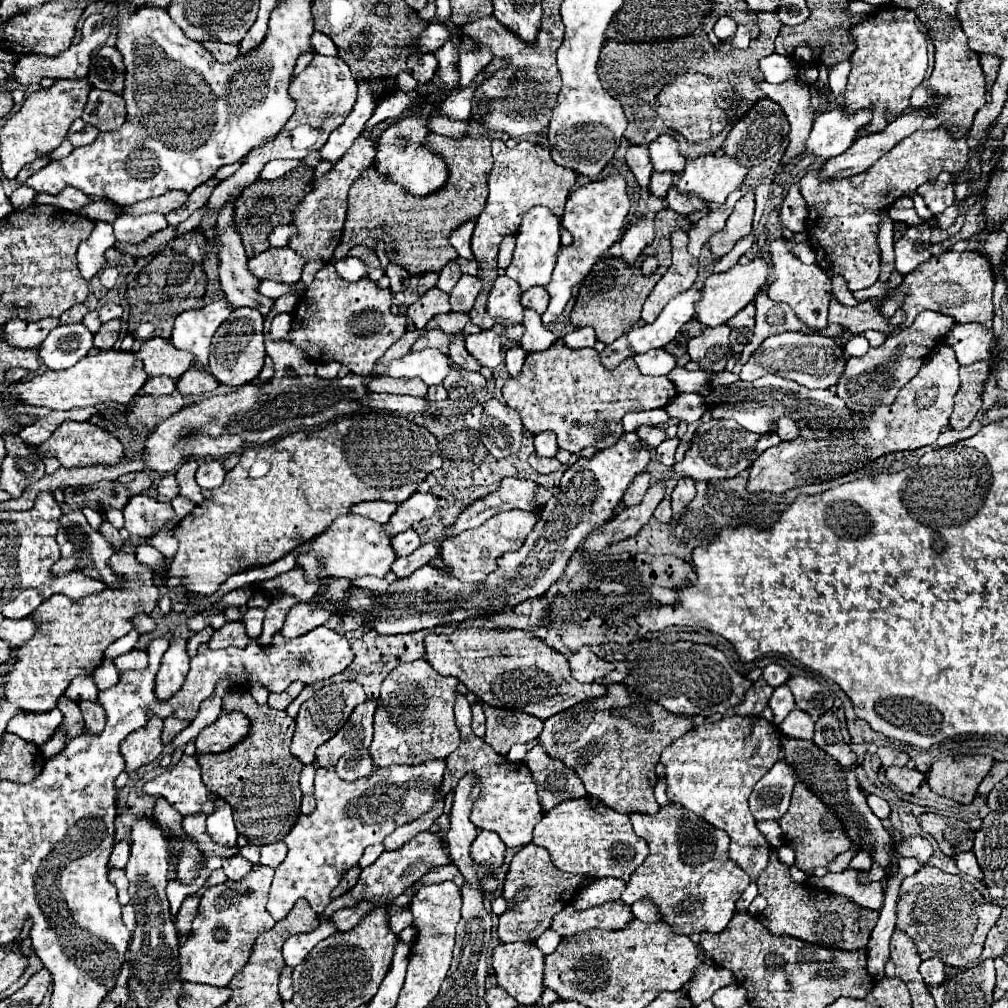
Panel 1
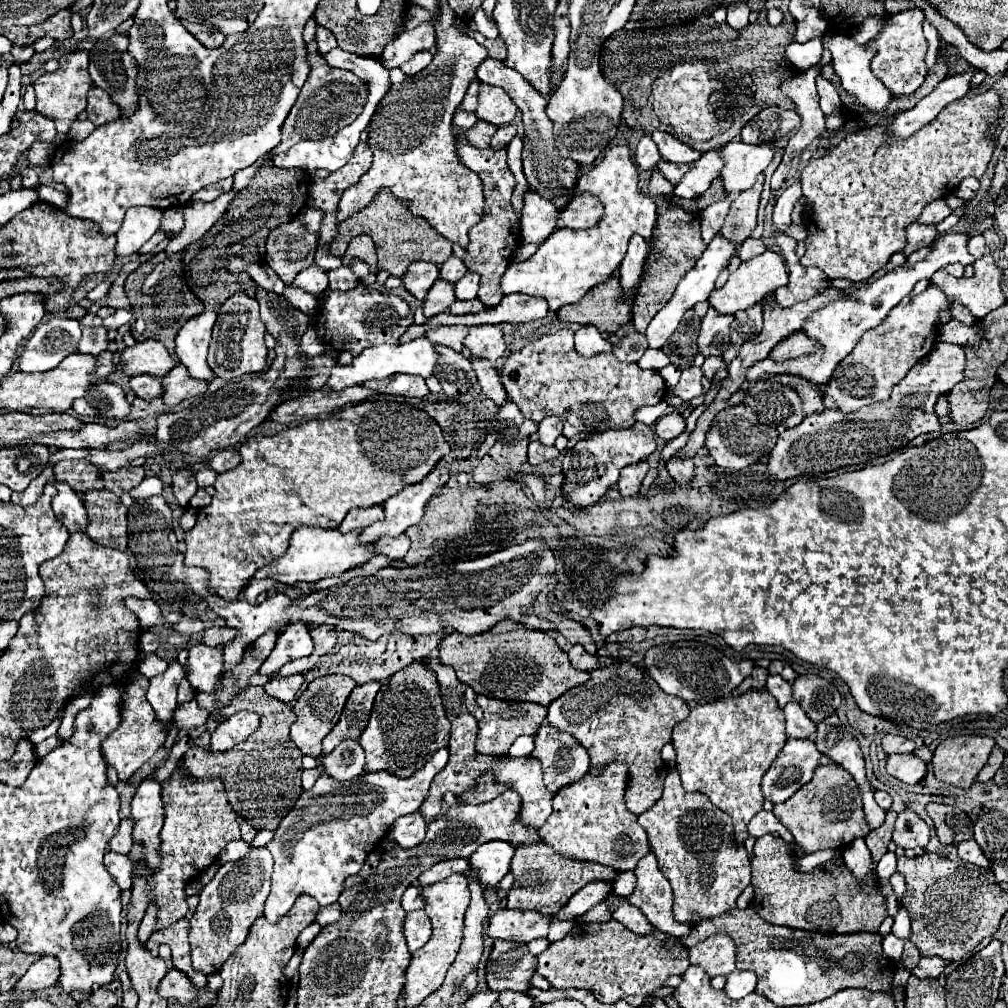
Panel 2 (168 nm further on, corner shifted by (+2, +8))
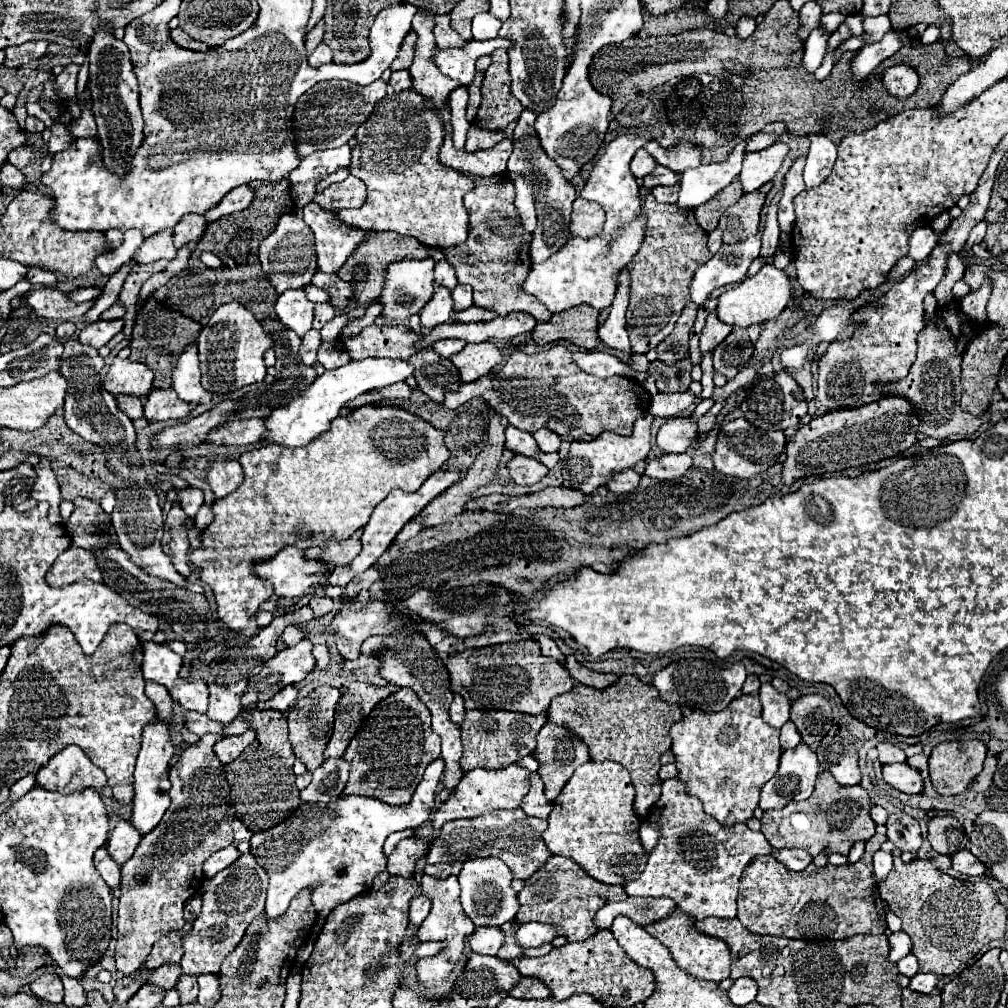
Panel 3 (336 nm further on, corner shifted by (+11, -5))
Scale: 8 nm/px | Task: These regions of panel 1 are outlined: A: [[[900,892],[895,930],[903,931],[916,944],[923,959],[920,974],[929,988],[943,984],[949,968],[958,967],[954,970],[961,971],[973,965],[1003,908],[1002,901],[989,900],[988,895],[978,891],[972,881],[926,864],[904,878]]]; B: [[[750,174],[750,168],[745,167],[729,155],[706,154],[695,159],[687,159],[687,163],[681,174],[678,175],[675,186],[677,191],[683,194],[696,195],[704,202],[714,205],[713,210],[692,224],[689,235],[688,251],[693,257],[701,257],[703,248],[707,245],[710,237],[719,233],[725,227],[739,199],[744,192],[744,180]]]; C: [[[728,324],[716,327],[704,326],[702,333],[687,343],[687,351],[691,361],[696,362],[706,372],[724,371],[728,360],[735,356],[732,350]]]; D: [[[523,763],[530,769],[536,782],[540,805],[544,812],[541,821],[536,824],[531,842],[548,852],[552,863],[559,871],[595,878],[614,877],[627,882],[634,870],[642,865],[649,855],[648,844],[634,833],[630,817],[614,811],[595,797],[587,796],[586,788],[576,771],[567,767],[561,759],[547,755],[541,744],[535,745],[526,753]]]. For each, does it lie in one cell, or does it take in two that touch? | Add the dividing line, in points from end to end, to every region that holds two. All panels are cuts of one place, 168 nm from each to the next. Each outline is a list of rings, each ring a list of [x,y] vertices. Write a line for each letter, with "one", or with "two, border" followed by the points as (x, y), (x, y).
A: two, border (923, 960), (937, 957), (948, 968)
B: two, border (743, 189), (734, 190), (723, 202), (714, 207)
C: one
D: two, border (587, 796), (563, 800), (544, 812)

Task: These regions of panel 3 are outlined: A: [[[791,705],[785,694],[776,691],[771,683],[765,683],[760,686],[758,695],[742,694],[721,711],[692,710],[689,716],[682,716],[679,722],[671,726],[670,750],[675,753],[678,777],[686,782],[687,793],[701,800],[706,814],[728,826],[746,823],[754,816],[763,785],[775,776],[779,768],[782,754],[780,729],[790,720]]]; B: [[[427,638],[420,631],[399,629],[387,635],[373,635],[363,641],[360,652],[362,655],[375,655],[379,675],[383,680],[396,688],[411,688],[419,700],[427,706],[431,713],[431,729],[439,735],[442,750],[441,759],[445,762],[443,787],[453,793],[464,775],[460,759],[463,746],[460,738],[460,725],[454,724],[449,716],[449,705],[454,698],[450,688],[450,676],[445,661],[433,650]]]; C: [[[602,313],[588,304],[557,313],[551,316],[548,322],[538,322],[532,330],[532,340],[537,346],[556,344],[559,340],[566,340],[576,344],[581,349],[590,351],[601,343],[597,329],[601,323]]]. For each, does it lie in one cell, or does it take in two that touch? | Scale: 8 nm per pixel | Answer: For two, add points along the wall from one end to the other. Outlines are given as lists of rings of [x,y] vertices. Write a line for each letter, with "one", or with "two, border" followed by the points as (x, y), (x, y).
A: two, border (758, 694), (761, 704), (761, 717), (767, 723), (779, 729)
B: one
C: one

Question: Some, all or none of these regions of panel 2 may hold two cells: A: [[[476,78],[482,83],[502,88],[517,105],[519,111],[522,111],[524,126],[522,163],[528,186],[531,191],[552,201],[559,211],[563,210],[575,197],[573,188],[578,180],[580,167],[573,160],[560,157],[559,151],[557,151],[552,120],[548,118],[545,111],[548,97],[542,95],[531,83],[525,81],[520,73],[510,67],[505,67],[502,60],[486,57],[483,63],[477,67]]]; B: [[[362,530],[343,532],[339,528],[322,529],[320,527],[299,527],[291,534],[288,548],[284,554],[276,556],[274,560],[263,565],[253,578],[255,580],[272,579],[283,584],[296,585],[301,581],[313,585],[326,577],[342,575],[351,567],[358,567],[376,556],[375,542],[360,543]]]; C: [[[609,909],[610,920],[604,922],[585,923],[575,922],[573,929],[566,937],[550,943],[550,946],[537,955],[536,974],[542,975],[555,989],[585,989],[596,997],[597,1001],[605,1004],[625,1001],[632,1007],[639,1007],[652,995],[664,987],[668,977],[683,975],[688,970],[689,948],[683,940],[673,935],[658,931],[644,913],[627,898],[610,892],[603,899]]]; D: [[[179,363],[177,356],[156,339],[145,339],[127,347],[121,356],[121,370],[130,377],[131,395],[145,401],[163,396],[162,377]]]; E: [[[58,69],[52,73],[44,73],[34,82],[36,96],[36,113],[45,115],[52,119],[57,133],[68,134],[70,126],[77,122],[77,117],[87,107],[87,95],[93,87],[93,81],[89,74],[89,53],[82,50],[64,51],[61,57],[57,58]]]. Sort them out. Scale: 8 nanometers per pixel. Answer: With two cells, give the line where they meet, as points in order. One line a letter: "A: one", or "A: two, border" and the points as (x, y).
A: one
B: one
C: two, border (610, 919), (620, 922), (637, 934), (645, 934), (652, 928), (655, 928)
D: two, border (130, 377), (135, 374), (151, 374), (161, 378)
E: one

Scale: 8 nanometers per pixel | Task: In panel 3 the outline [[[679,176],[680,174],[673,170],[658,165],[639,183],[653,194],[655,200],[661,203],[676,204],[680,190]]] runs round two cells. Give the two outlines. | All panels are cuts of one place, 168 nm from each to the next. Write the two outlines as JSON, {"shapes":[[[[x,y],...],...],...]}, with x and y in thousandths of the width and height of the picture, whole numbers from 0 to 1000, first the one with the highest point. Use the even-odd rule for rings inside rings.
{"shapes":[[[[653,164],[646,170],[646,173],[640,175],[634,182],[646,189],[646,188],[652,185],[669,185],[674,180],[674,175],[675,173],[668,171],[668,169]]],[[[675,180],[669,183],[669,185],[652,185],[646,188],[645,191],[648,192],[650,198],[656,201],[671,202],[675,188]]]]}

